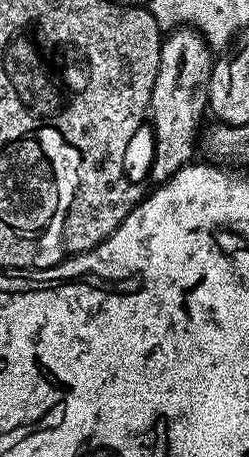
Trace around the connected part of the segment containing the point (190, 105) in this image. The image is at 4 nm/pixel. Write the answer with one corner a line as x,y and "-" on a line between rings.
190,26
178,27
164,37
157,80
151,89
149,126
155,133
155,155
151,158
152,183
167,182
182,166
196,157
199,121
208,113
207,85
211,79
213,50
202,34

